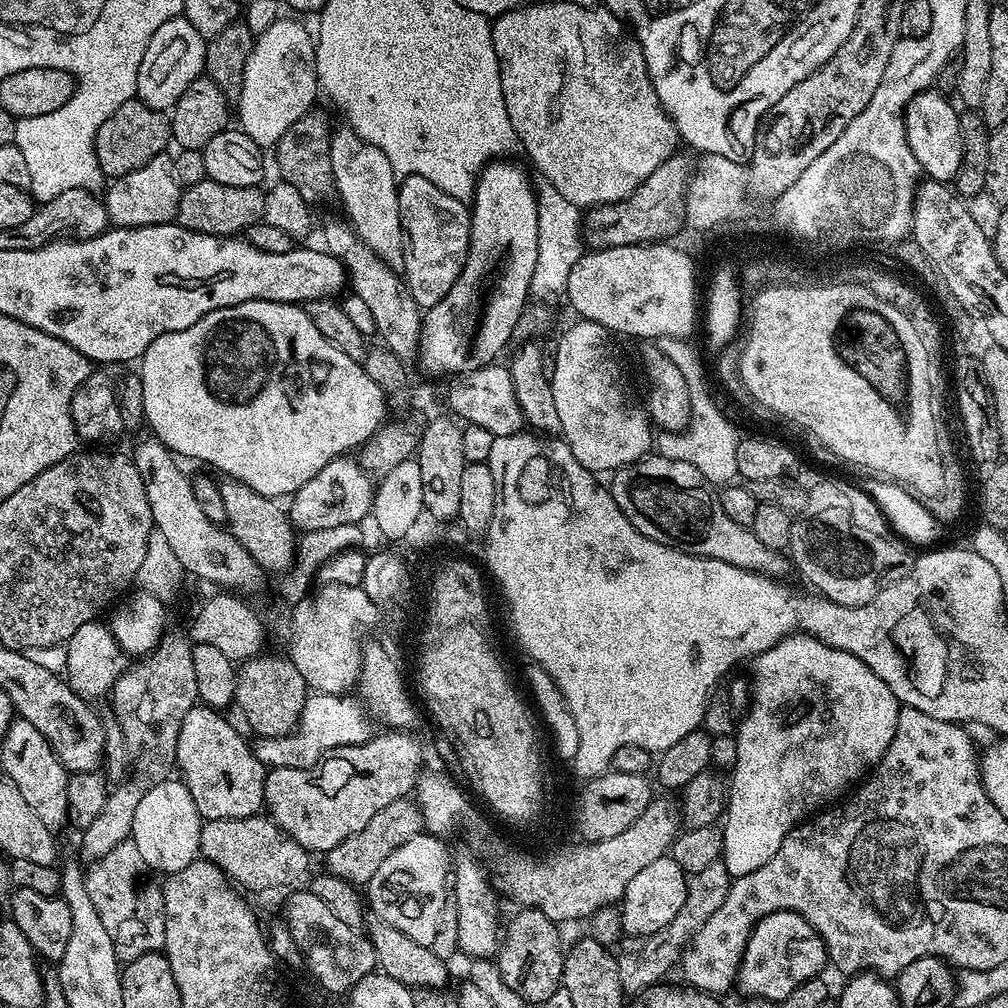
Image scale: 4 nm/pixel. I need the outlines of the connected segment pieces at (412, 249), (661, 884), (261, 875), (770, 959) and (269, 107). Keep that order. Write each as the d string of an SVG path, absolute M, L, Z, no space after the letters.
M406 176L398 184L398 210L404 235L402 279L421 310L434 307L454 286L468 253L470 208L465 201L438 190L430 178Z
M666 854L662 858L654 858L650 866L634 874L630 886L626 886L624 899L619 901L620 927L623 935L641 936L641 938L655 936L663 928L670 926L670 922L674 922L677 914L684 910L687 893L688 876L682 870L682 866L674 862L672 855Z
M264 814L204 820L200 826L200 856L220 869L229 881L252 892L268 892L271 888L292 890L304 875L309 875L310 853Z
M772 912L756 923L746 942L738 988L744 991L745 997L779 1002L794 990L794 986L817 979L824 964L826 968L827 960L828 949L824 946L824 939L812 929L810 921L797 912Z
M277 18L253 41L250 57L243 70L242 94L236 102L238 107L238 126L240 130L261 148L273 147L282 134L313 109L316 96L319 95L319 84L316 74L315 39L310 36L307 28L296 20Z

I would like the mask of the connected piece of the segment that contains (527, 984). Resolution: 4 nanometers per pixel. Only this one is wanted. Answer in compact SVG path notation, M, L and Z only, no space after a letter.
M521 907L508 920L508 925L503 925L502 939L498 944L498 951L494 957L496 968L500 971L500 980L520 1000L525 1000L528 1006L534 1006L538 1002L546 1002L550 994L554 994L562 987L562 970L564 969L565 949L560 948L560 932L557 921L546 918L542 910L537 908Z

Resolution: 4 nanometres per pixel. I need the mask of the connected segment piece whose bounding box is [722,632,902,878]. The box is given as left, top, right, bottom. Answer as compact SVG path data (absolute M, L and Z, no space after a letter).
M793 632L791 636L779 640L770 650L761 652L759 656L755 657L751 661L750 667L752 667L752 705L749 706L745 716L743 713L734 733L736 737L736 761L732 763L730 769L732 784L730 780L730 787L726 792L726 815L722 820L724 833L724 855L722 859L729 877L732 878L750 874L754 870L758 870L758 866L770 862L770 858L774 858L774 853L778 851L778 846L782 846L782 838L786 838L789 830L796 827L809 814L839 801L865 773L880 763L894 738L894 730L898 726L898 714L902 707L896 695L890 690L890 686L886 686L886 682L882 682L882 678L878 678L878 674L874 674L874 670L870 670L870 666L866 666L866 662L862 662L862 658L854 658L854 654L846 654L846 650L832 648L818 638L807 636L805 632Z

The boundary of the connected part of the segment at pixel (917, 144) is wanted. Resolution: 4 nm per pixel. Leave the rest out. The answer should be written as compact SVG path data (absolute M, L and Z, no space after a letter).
M936 91L920 92L912 99L904 112L904 125L908 131L908 145L920 163L921 173L929 180L952 182L959 174L963 158L962 137L959 134L961 113L955 103L952 105L942 93Z

